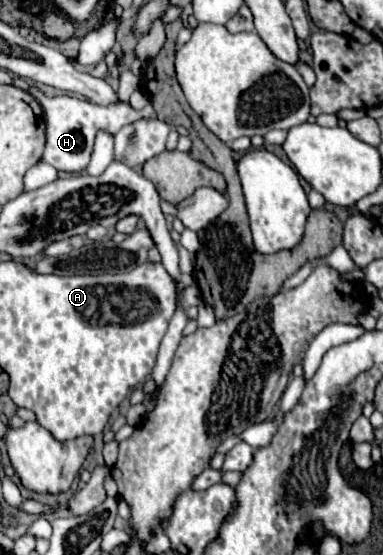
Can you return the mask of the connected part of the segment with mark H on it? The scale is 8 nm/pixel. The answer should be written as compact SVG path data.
M36 91L34 97L42 105L44 117L46 117L46 149L44 149L42 161L46 161L46 163L54 165L58 171L66 171L66 173L80 173L86 169L90 155L92 155L96 131L100 127L110 131L110 133L116 133L116 131L120 131L120 127L140 119L140 115L156 117L152 107L146 105L142 111L134 111L124 101L116 101L110 105L98 105L98 103L88 101L88 99L76 99L70 95L46 97L42 91Z

